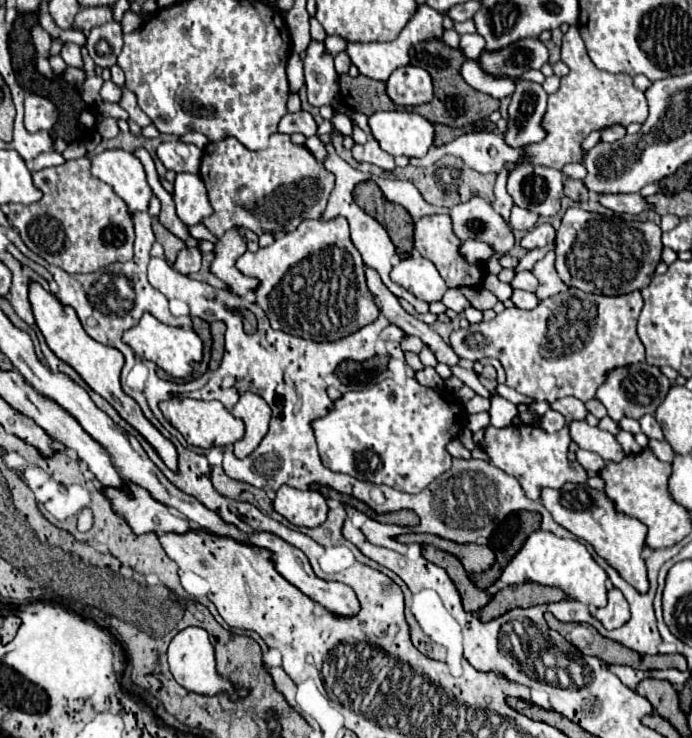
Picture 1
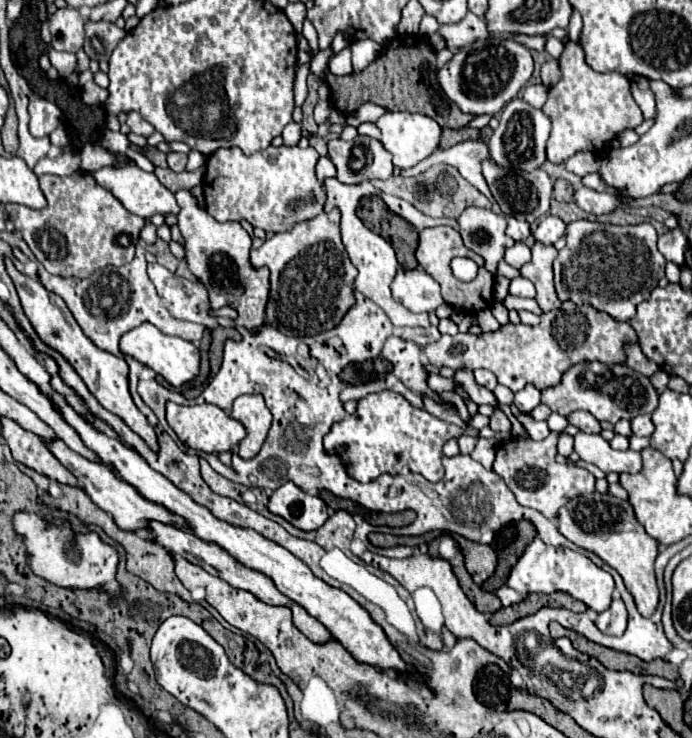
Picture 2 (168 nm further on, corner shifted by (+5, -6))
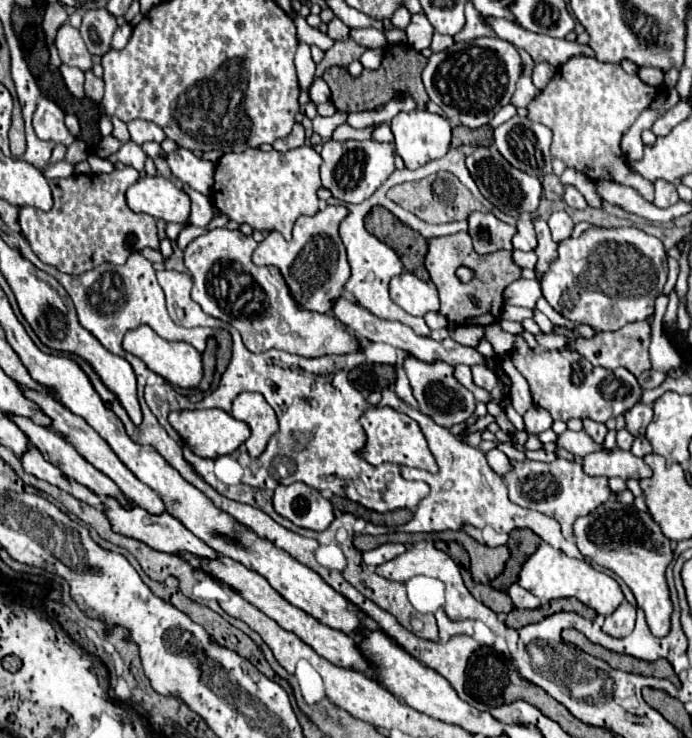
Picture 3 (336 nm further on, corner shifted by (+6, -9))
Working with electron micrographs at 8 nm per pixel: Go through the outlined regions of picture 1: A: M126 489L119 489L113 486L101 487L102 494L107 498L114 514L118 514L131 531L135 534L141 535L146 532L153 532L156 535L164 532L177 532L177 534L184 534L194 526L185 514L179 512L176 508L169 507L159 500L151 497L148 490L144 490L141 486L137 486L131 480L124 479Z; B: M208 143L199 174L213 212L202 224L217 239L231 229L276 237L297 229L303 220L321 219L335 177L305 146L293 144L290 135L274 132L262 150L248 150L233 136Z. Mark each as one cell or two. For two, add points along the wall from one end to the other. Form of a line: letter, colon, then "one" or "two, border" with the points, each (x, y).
A: one
B: one

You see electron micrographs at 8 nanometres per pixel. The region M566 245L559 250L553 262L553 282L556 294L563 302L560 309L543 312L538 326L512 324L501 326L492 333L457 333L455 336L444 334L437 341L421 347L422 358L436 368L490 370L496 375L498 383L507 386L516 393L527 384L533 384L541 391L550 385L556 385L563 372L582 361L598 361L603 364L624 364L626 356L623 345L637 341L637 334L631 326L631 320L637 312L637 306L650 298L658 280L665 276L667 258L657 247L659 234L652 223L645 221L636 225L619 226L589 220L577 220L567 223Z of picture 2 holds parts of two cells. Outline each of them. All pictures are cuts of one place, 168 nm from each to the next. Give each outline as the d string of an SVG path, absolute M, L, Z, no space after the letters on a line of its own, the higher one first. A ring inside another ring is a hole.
M577 220L567 223L566 245L559 250L553 262L553 282L556 294L563 303L569 301L577 305L586 305L606 313L618 322L631 323L636 315L637 306L650 298L658 280L665 276L667 258L657 247L659 234L652 223L645 221L636 225L619 226L589 220Z
M565 301L560 309L543 312L538 326L509 323L492 333L444 334L437 341L423 345L421 353L426 362L439 369L444 366L471 371L486 368L496 375L498 383L516 393L527 384L533 384L539 391L556 385L563 372L578 362L624 364L623 345L630 341L637 341L631 323L618 322L591 306Z

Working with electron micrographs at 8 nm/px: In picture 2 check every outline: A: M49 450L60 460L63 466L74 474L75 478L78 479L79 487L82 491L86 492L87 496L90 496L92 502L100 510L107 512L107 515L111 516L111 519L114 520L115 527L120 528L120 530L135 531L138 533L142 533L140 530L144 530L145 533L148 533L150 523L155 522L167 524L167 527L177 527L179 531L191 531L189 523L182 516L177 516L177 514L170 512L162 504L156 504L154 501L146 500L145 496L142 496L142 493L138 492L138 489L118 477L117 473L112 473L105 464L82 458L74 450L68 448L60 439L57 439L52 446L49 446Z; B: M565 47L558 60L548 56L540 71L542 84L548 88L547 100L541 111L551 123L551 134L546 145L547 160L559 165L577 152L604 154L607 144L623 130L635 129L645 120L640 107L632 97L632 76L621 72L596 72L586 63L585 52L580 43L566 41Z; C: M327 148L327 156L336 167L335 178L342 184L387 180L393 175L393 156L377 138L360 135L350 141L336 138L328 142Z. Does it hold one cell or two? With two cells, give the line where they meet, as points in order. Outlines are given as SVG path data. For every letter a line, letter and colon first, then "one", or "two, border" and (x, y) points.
A: one
B: two, border (557, 60), (560, 76), (548, 89)
C: one

